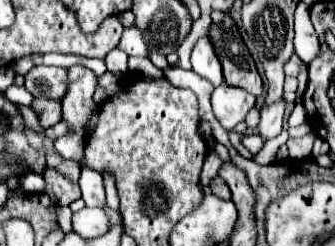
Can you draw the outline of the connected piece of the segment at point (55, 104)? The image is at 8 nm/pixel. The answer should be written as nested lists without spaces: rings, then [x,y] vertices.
[[[36,98],[34,100],[34,110],[40,118],[40,124],[44,128],[50,128],[62,120],[62,104],[60,100],[50,100],[50,98]]]

